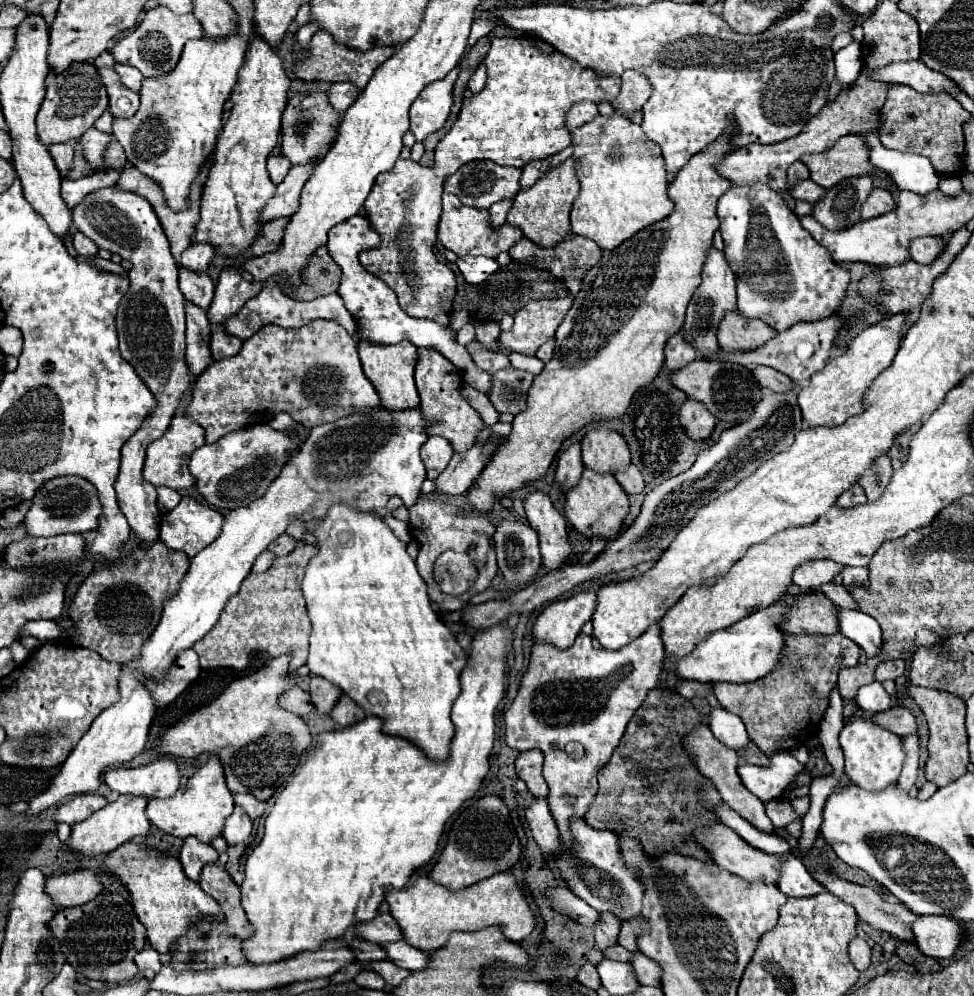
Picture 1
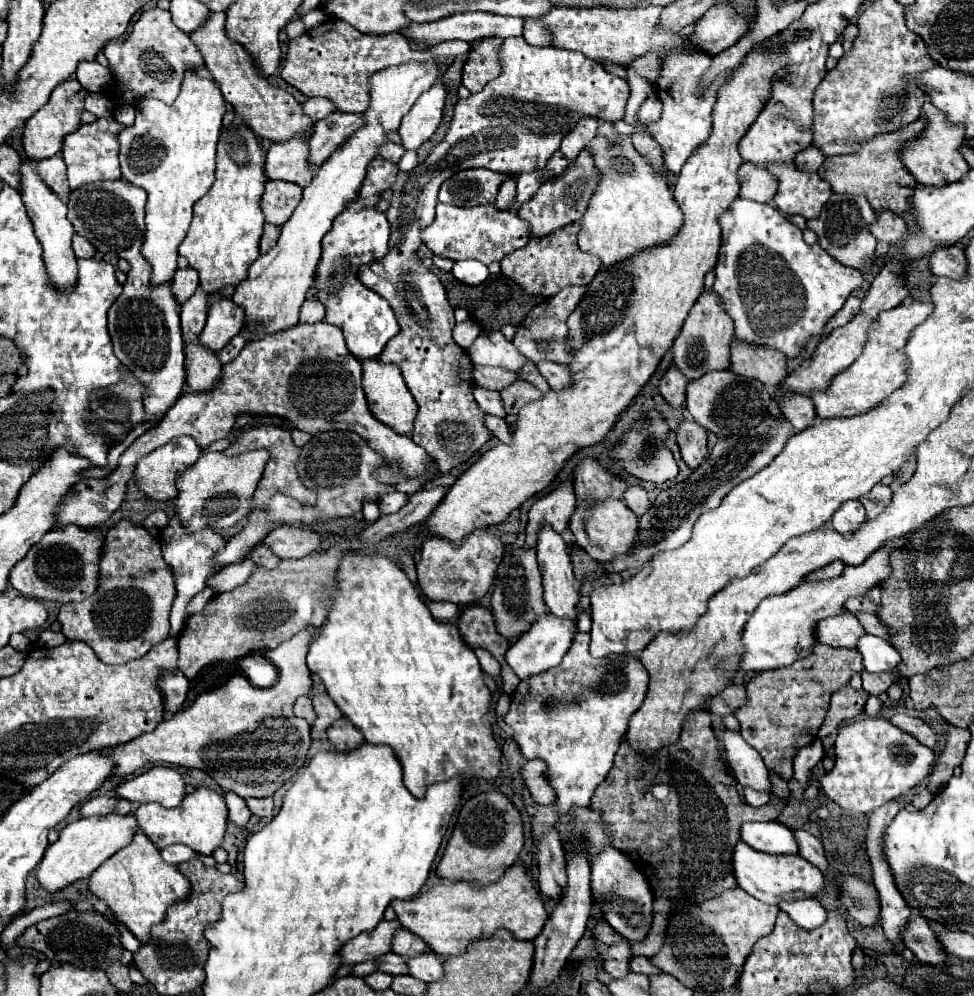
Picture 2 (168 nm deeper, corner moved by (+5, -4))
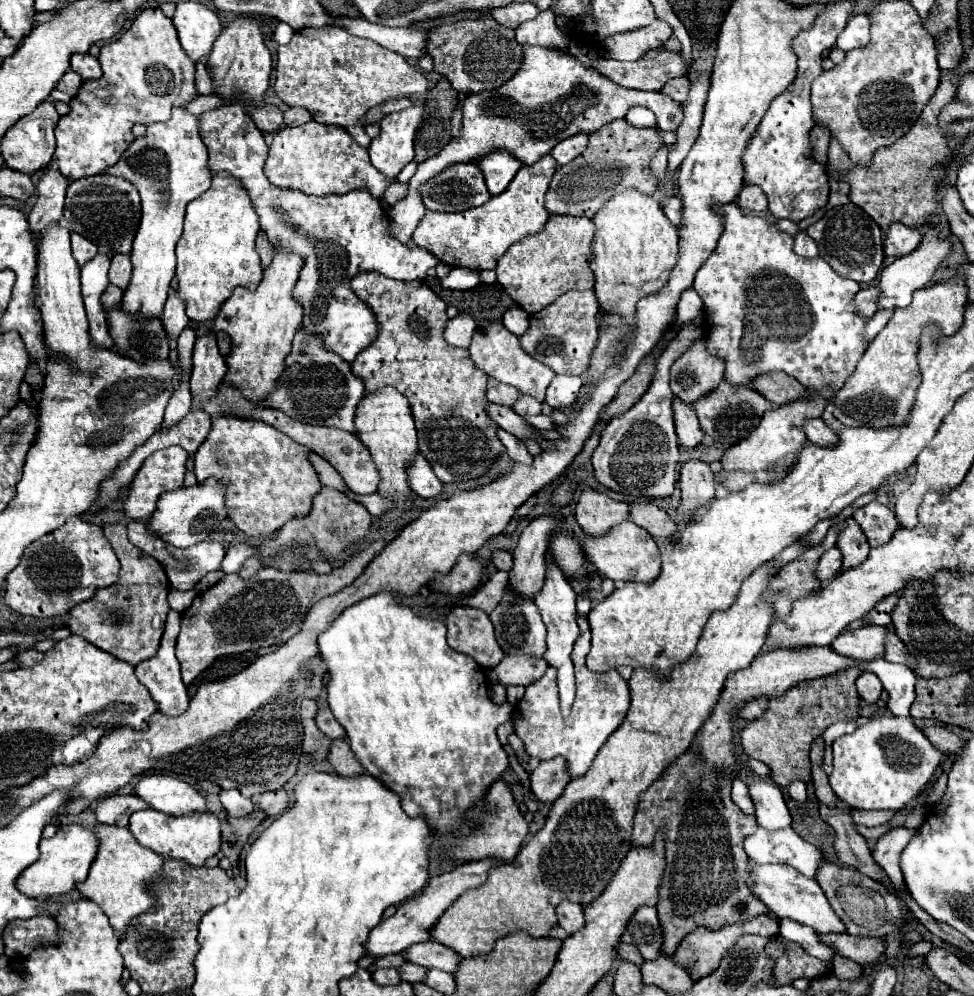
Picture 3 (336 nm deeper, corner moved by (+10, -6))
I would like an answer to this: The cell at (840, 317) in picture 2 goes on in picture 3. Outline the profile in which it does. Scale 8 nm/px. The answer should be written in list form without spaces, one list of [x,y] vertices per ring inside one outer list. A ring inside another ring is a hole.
[[[868,286],[856,294],[856,306],[860,308],[862,316],[872,316],[876,312],[876,300],[880,296],[880,288]]]

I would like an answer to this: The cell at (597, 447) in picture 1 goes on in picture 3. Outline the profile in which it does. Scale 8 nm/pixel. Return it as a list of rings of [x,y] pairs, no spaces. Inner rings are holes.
[[[588,488],[582,492],[576,506],[576,520],[584,534],[604,536],[610,532],[610,528],[628,518],[628,508],[628,504],[614,502],[606,494]]]

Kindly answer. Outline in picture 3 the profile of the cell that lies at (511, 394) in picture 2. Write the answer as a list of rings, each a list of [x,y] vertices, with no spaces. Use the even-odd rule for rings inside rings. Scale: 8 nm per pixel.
[[[520,396],[518,402],[512,406],[512,410],[520,416],[534,416],[534,414],[540,414],[542,412],[542,404],[538,400],[534,400],[532,396]]]

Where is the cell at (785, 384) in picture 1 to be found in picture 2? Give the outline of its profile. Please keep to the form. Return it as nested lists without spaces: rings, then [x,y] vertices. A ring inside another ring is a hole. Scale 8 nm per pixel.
[[[785,390],[777,396],[777,404],[783,416],[789,418],[789,422],[795,426],[795,430],[805,430],[807,426],[815,424],[815,408],[809,396]]]

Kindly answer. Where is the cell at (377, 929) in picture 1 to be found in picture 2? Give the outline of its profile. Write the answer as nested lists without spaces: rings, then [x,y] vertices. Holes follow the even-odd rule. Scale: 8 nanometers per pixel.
[[[401,928],[401,930],[397,930],[397,934],[393,936],[391,952],[397,952],[399,956],[405,956],[405,958],[407,958],[407,956],[431,952],[431,950],[429,950],[429,946],[427,946],[419,936],[415,936],[413,932]]]

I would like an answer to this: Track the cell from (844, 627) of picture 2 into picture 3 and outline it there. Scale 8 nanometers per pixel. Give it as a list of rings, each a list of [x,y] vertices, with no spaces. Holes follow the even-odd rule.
[[[864,626],[854,632],[842,632],[832,648],[844,656],[852,656],[856,660],[872,660],[884,656],[886,648],[886,628],[882,626]]]

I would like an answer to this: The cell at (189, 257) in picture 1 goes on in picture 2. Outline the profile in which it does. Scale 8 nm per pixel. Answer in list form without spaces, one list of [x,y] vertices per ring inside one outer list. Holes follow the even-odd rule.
[[[191,266],[177,268],[177,272],[173,276],[171,288],[173,288],[173,294],[175,294],[175,298],[177,298],[179,304],[185,302],[195,292],[197,286],[199,286],[199,276],[197,276],[197,272]]]

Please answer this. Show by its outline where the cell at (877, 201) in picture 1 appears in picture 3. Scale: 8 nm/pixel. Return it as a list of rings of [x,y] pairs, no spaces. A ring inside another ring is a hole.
[[[892,224],[886,234],[884,252],[886,256],[900,258],[904,254],[914,252],[920,242],[922,242],[922,234],[916,228],[908,228],[904,224]]]

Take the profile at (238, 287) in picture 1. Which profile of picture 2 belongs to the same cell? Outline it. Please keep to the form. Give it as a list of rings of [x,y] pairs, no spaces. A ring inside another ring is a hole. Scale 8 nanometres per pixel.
[[[221,298],[209,308],[207,324],[199,340],[209,350],[217,352],[225,346],[225,342],[229,342],[233,336],[241,332],[243,324],[245,324],[243,310],[231,298]]]

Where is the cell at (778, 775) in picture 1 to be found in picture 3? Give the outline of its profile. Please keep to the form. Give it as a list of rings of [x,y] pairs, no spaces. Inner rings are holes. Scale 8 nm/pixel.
[[[734,780],[734,784],[732,784],[732,800],[734,800],[734,804],[744,812],[744,814],[754,814],[754,804],[752,804],[752,798],[748,796],[748,788],[746,788],[746,784],[742,782],[742,780]]]

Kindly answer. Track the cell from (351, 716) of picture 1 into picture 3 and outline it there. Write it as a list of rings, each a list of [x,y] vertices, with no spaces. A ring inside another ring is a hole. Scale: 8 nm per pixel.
[[[334,740],[332,748],[330,748],[330,756],[328,756],[330,764],[334,766],[334,770],[342,776],[358,776],[364,774],[364,768],[360,766],[360,762],[356,760],[356,756],[352,754],[350,746],[346,740]]]

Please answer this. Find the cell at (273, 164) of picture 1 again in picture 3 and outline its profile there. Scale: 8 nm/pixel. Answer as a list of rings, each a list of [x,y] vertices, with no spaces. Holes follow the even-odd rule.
[[[310,120],[308,124],[296,128],[282,128],[274,134],[264,174],[278,188],[294,188],[312,196],[346,194],[364,188],[380,200],[386,188],[396,182],[396,178],[386,178],[372,166],[368,148],[356,144],[344,128],[320,124],[316,120]]]

